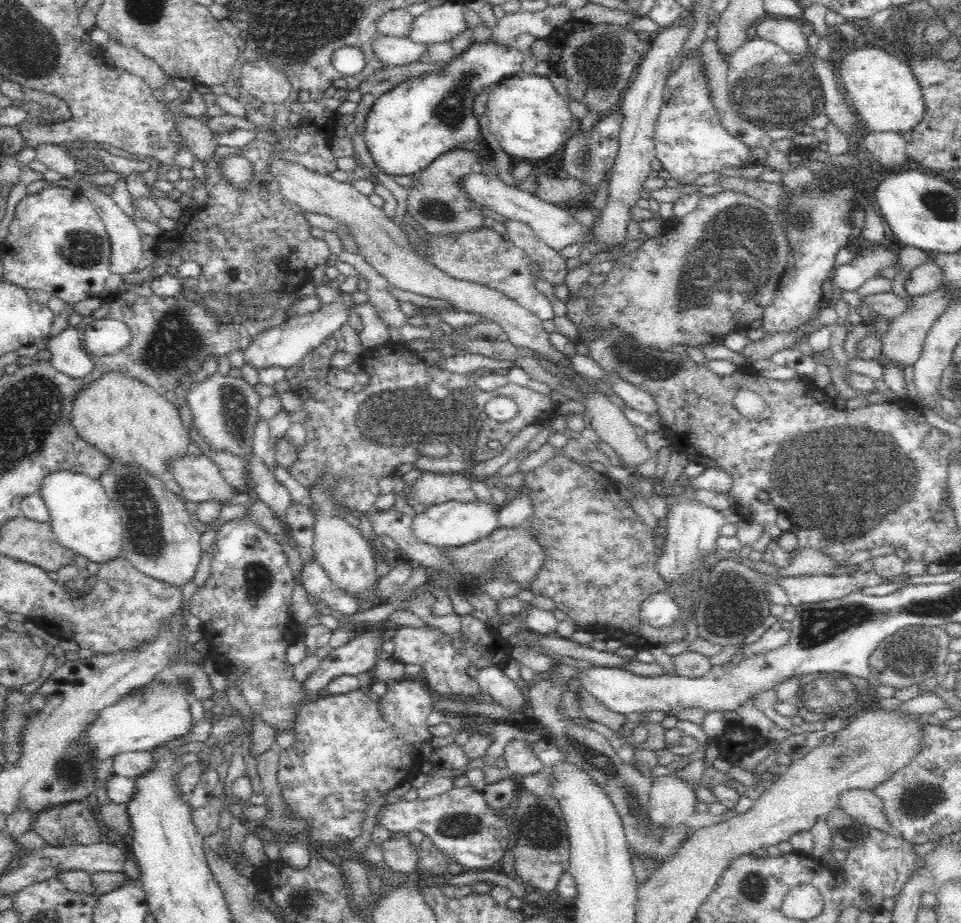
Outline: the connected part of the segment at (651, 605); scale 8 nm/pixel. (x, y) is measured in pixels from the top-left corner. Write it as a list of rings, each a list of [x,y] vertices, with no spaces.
[[[668,591],[650,595],[639,610],[640,620],[654,628],[672,626],[678,614],[680,614],[680,605],[676,603],[676,599],[668,595]]]

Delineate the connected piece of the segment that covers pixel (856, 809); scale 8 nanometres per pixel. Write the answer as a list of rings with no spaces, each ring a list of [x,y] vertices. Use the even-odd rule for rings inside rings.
[[[860,788],[844,790],[840,792],[837,806],[852,816],[860,825],[865,825],[869,829],[880,829],[894,837],[901,837],[900,832],[889,827],[888,819],[884,819],[880,799],[877,798],[874,791]]]

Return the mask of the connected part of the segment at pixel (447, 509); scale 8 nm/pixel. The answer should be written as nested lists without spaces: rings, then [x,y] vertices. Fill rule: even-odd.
[[[450,500],[444,504],[430,505],[427,509],[416,515],[412,515],[412,533],[418,541],[437,547],[464,546],[475,540],[488,536],[498,527],[498,512],[501,507],[495,503],[493,506],[480,502],[457,502]]]

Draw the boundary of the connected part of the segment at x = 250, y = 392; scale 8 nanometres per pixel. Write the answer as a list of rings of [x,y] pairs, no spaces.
[[[217,372],[203,382],[194,382],[187,390],[187,402],[193,418],[193,426],[204,437],[204,443],[212,451],[226,451],[247,459],[253,452],[255,428],[259,422],[260,395],[243,378],[219,375]]]

